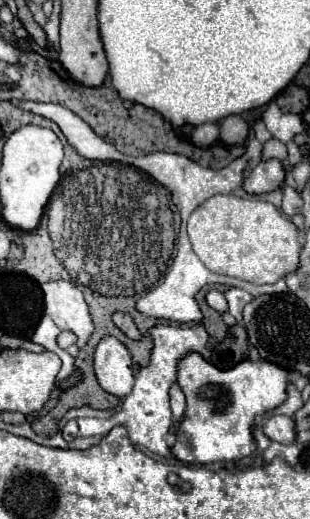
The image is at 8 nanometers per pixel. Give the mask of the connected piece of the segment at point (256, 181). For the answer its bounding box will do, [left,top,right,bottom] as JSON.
[243,160,285,194]

